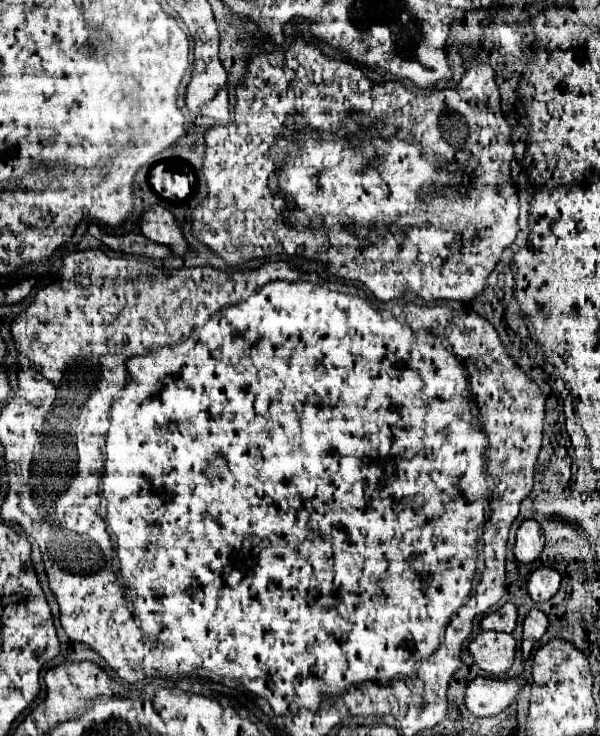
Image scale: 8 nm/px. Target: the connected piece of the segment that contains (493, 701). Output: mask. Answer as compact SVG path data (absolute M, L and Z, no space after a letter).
M523 674L507 680L479 676L467 686L467 696L465 696L467 710L473 716L497 716L511 706L511 702L523 690L525 682L527 678Z

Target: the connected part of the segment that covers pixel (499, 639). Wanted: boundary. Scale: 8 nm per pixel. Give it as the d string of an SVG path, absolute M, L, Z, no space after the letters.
M481 632L471 640L469 650L479 664L493 676L503 676L515 658L515 638L505 632Z

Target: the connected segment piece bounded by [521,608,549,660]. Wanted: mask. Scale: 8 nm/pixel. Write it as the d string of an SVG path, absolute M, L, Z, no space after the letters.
M533 608L527 614L527 618L523 622L523 644L521 644L521 652L523 652L525 660L529 660L533 644L547 632L547 626L549 626L549 620L539 608Z

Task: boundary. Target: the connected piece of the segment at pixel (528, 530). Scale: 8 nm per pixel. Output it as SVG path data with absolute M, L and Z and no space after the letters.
M525 520L517 530L517 540L513 546L519 564L533 564L539 560L543 550L543 530L535 520Z

